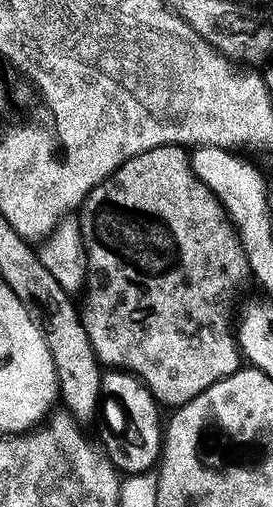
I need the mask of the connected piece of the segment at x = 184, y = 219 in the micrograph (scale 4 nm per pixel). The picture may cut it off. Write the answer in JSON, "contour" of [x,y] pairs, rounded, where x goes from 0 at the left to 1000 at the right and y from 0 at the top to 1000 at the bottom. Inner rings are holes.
{"contour":[[[601,286],[586,294],[553,294],[531,302],[462,314],[432,331],[385,353],[374,363],[333,373],[308,389],[286,414],[293,438],[293,473],[308,479],[308,560],[304,576],[322,576],[322,611],[304,611],[300,631],[330,684],[352,696],[352,708],[370,722],[396,728],[454,728],[487,736],[513,751],[542,761],[564,787],[601,803],[656,803],[711,787],[755,763],[799,755],[821,744],[857,740],[886,726],[886,698],[857,655],[857,617],[864,584],[879,568],[916,554],[908,513],[894,489],[879,485],[879,467],[864,450],[835,434],[813,400],[780,385],[755,361],[740,361],[703,335],[703,312],[685,292],[656,286]]]}

